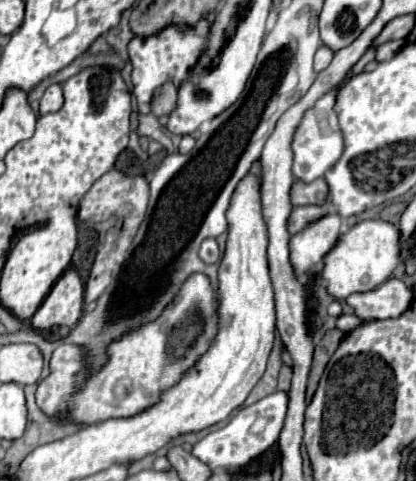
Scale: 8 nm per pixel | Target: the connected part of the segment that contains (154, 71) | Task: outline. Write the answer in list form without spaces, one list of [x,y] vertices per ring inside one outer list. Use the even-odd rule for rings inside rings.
[[[200,21],[200,25],[196,25],[196,33],[180,33],[180,29],[164,29],[164,33],[158,33],[156,37],[146,37],[146,39],[134,37],[130,41],[128,53],[134,65],[132,83],[140,113],[150,113],[150,97],[156,87],[160,87],[164,81],[180,85],[180,81],[188,77],[188,69],[192,69],[196,57],[200,57],[200,49],[204,49],[204,41],[208,37],[208,25],[210,21]]]

